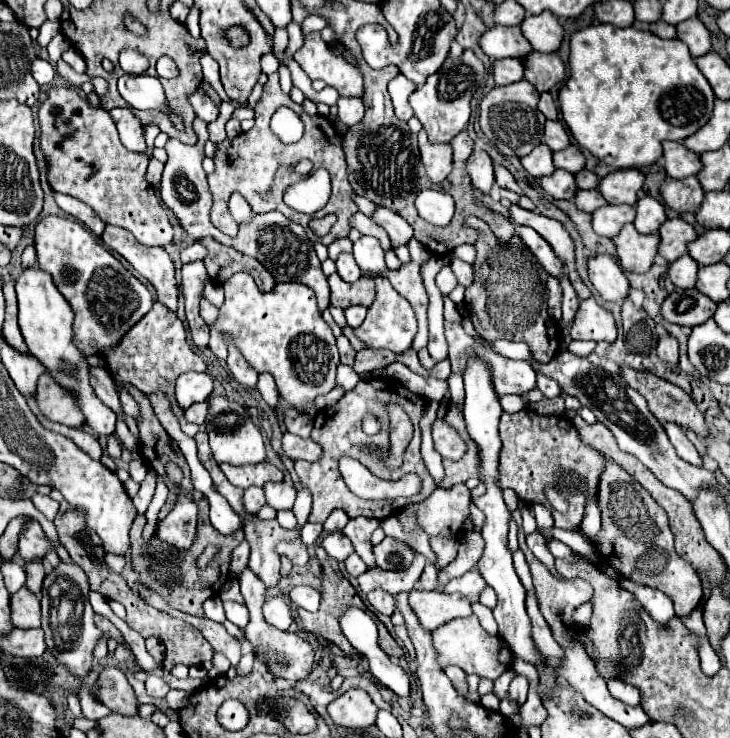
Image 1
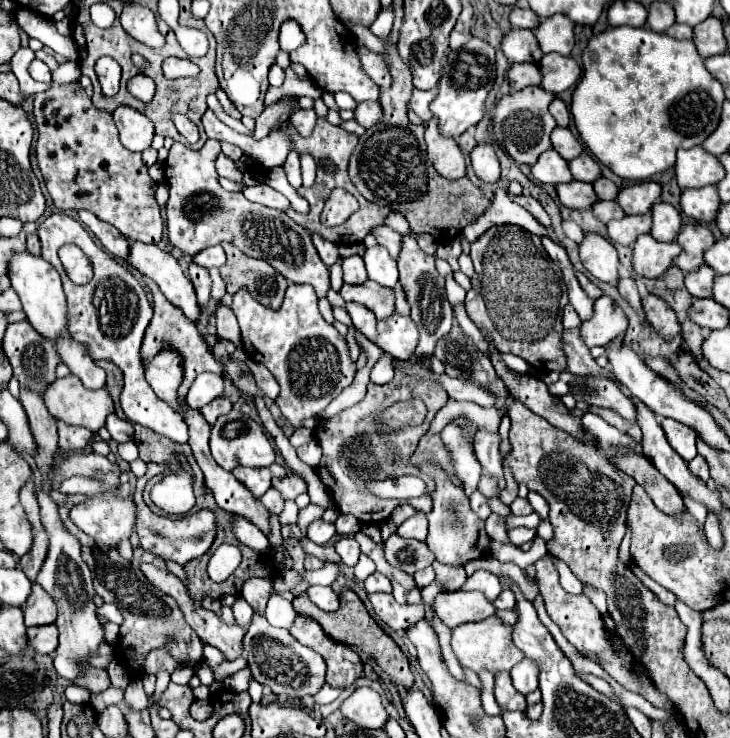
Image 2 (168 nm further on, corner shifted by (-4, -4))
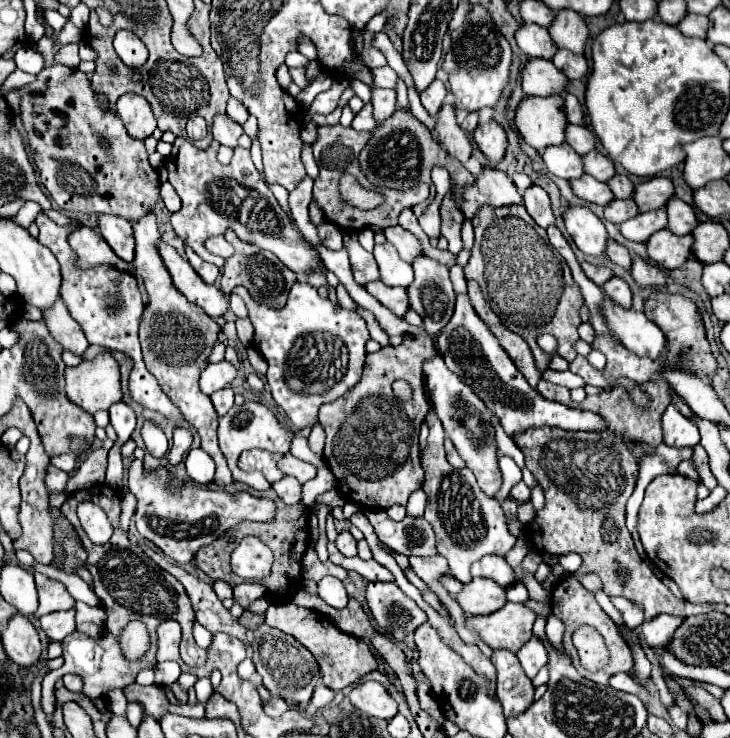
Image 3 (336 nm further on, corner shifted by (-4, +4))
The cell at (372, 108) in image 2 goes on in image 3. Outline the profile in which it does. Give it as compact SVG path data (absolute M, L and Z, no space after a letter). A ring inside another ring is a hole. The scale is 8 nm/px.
M374 88L372 90L372 108L374 108L374 112L372 112L374 118L378 122L384 122L396 110L396 90Z

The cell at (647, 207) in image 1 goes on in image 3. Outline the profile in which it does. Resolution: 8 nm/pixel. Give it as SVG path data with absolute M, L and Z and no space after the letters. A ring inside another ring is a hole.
M674 196L666 202L666 212L668 212L668 226L666 228L672 234L678 234L678 236L690 234L694 230L694 226L698 224L694 208Z

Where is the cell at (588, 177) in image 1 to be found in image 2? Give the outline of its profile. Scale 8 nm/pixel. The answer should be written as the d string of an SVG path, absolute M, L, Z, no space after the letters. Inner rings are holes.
M598 178L594 184L594 190L596 190L596 194L598 194L598 198L600 200L616 200L616 194L618 194L618 186L612 182L612 180L608 180L608 178Z

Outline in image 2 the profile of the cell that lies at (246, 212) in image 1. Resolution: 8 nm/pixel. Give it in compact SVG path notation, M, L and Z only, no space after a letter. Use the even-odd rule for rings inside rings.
M220 152L220 156L218 156L218 160L216 160L216 170L218 170L218 174L220 176L226 176L226 178L230 178L230 180L242 180L242 172L236 168L236 164L226 156L226 154L222 154Z

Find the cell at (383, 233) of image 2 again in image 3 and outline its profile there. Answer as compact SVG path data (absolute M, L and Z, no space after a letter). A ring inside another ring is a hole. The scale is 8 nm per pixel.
M388 226L384 230L384 236L398 250L400 258L406 262L412 262L412 258L416 254L422 254L422 246L420 246L418 238L414 234L410 234L408 230L404 230L402 226Z

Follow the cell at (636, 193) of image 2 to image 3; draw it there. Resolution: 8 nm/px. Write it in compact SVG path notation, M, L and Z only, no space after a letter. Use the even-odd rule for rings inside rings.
M656 176L648 182L642 182L634 188L634 200L638 204L640 212L650 212L656 208L662 208L666 204L666 200L672 196L674 186L670 178L664 176Z

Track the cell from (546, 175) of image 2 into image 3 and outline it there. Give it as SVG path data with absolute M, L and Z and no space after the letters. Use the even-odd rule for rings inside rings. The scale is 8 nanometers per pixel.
M566 142L560 146L548 146L542 152L542 160L544 160L544 166L548 168L548 172L558 178L574 180L584 174L580 156Z

